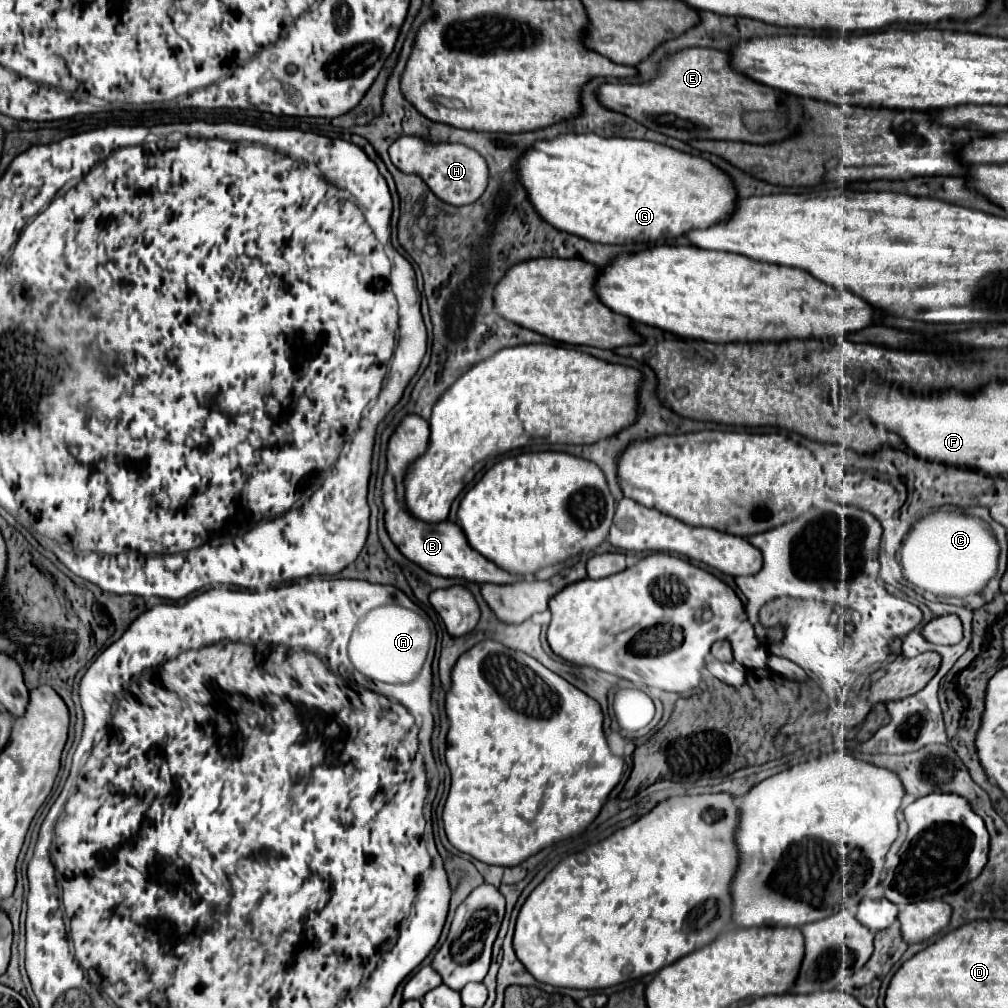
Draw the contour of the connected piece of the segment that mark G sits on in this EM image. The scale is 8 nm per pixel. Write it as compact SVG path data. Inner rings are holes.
M585 133L585 135L559 135L551 141L537 141L533 145L533 149L529 149L517 163L517 173L519 173L519 181L523 183L523 187L529 193L529 199L533 203L533 207L539 211L539 215L551 223L553 227L567 231L571 235L583 237L587 241L593 243L611 243L611 245L625 245L625 243L651 243L651 241L659 241L665 239L667 233L669 237L681 237L683 233L687 233L687 229L707 229L707 225L717 225L719 221L727 221L727 213L731 213L731 209L735 209L735 201L737 201L737 189L733 185L733 179L721 171L719 167L715 167L711 161L697 157L697 155L689 155L677 149L671 149L667 145L659 145L659 143L651 143L651 141L643 141L643 139L619 139L619 137L599 137L595 133Z

